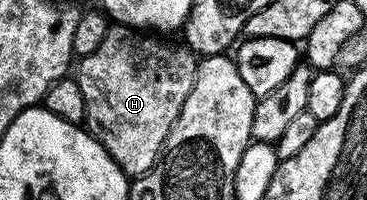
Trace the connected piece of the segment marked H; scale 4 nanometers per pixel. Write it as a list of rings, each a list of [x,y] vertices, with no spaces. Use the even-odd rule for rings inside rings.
[[[114,25],[99,47],[92,54],[81,56],[76,63],[76,78],[86,110],[84,126],[128,177],[147,175],[158,162],[172,125],[176,125],[176,117],[180,117],[180,109],[184,109],[184,101],[188,101],[198,68],[198,59],[189,47],[181,42],[161,43],[158,39],[161,38],[139,33],[133,27]]]

